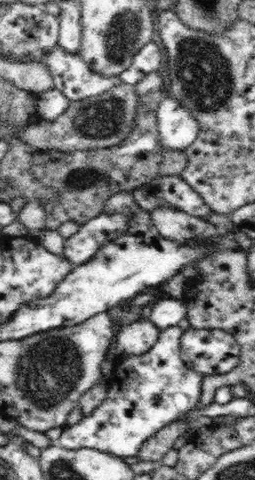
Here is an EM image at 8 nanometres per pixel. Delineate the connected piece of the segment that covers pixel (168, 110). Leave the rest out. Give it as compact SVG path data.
M161 97L157 107L157 131L163 151L184 150L194 143L199 132L194 116L170 97Z

